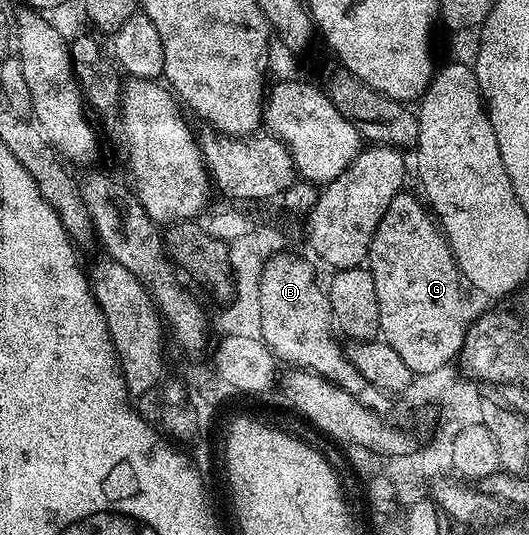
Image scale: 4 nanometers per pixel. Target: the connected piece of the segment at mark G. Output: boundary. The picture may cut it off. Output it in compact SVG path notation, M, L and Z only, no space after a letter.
M403 191L392 199L392 203L388 203L388 211L384 211L384 219L380 219L380 223L376 227L376 235L370 244L370 255L368 258L368 268L372 279L376 283L376 303L380 303L381 340L390 345L392 351L396 351L396 355L400 355L400 359L404 359L404 363L408 363L408 367L414 374L427 370L435 370L438 367L451 364L455 352L461 350L468 326L468 318L466 319L466 297L462 294L462 289L464 290L462 272L458 269L454 252L450 249L450 243L446 239L445 232L440 228L439 222L432 216L431 210L424 204L423 198L421 196L418 197L413 197L409 191Z

